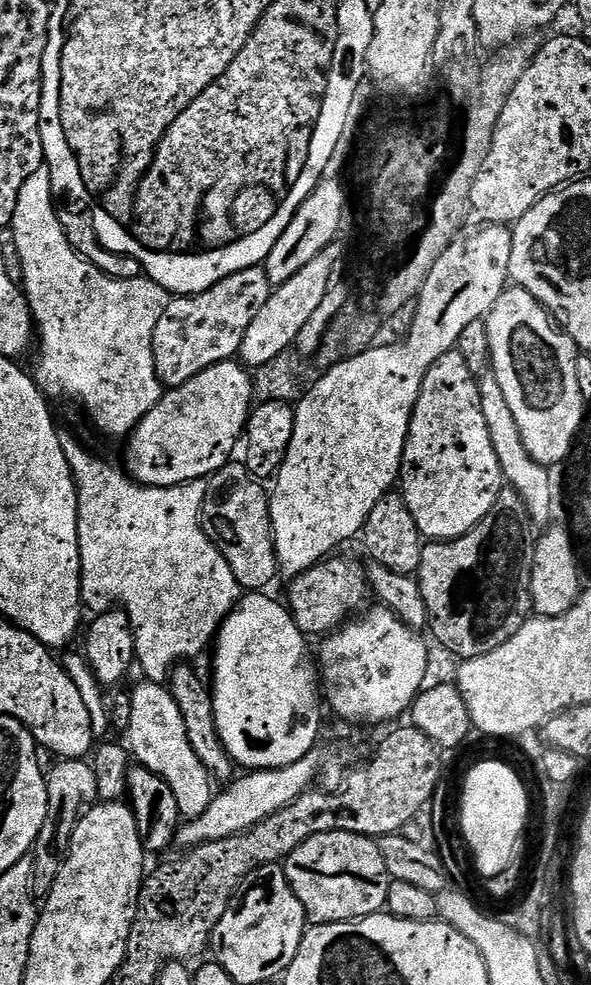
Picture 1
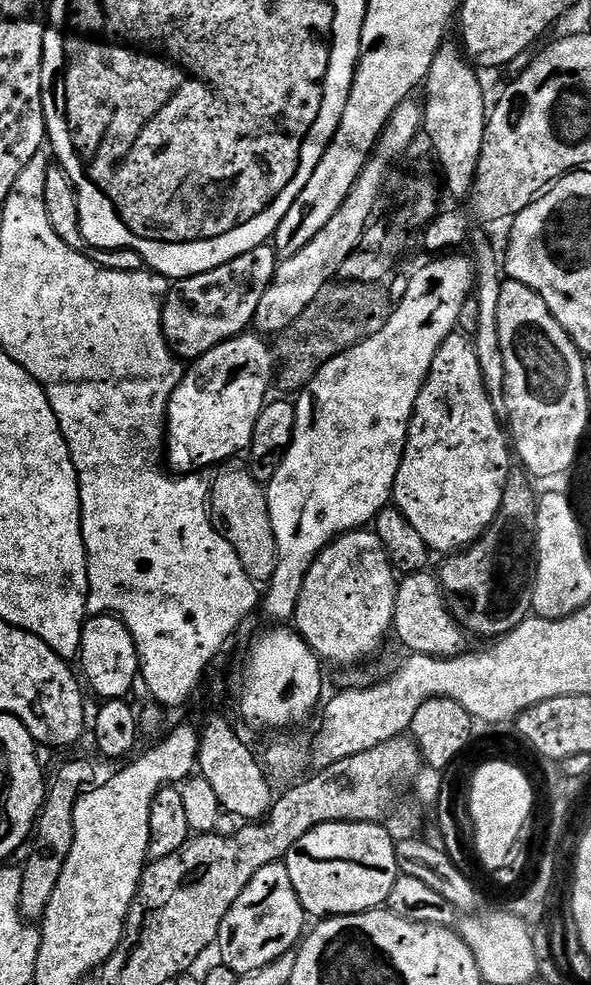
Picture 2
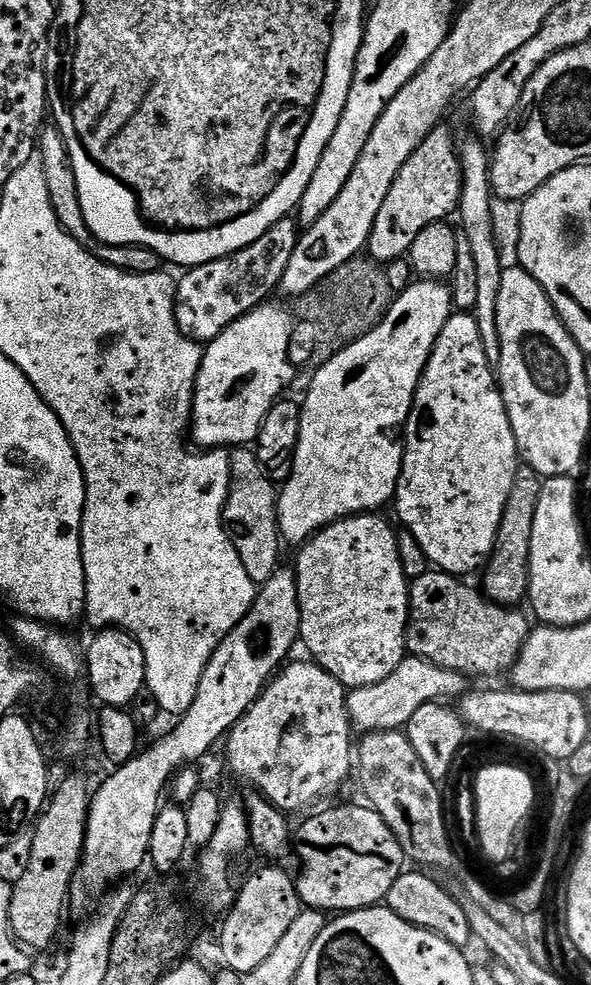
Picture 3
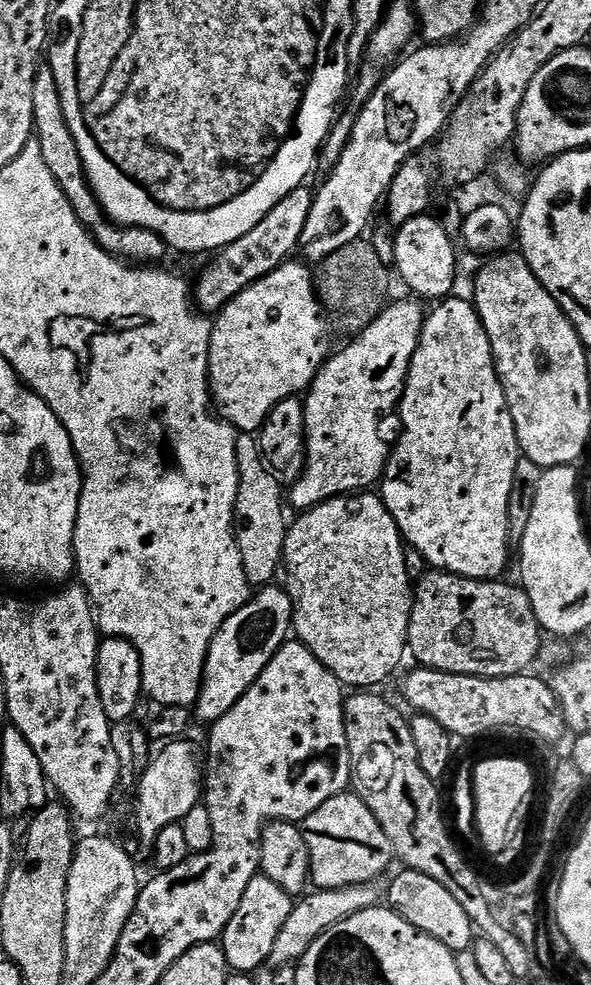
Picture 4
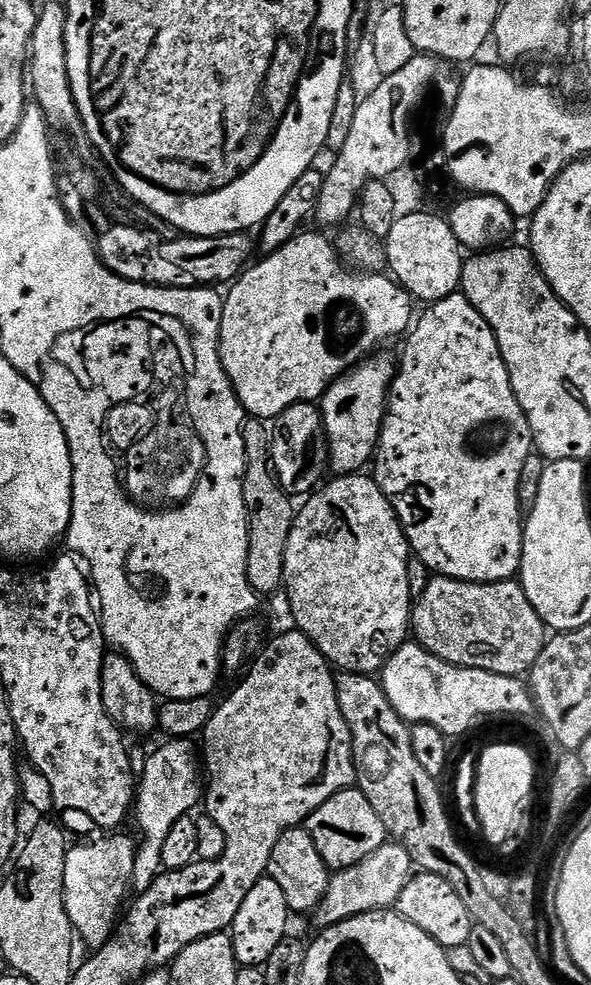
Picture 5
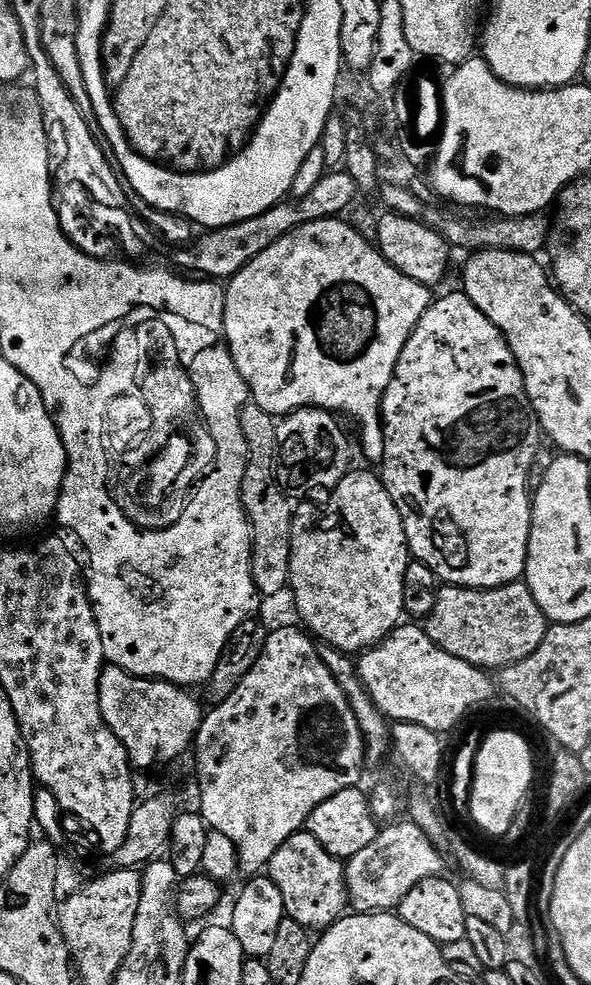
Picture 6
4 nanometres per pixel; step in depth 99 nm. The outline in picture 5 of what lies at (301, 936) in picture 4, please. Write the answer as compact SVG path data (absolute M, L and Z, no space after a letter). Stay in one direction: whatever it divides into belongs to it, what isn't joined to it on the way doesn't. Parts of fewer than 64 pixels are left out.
M386 842L362 862L335 871L329 877L327 892L314 913L317 929L323 930L367 912L383 911L393 907L402 892L402 887L412 875L413 868L409 852L402 844Z

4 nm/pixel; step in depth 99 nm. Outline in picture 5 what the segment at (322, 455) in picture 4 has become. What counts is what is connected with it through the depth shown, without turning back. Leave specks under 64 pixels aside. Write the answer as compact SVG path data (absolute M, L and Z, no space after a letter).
M376 354L339 376L318 401L328 435L328 462L336 474L356 474L369 467L380 443L380 427L384 424L388 389L396 377L397 361L385 354Z

